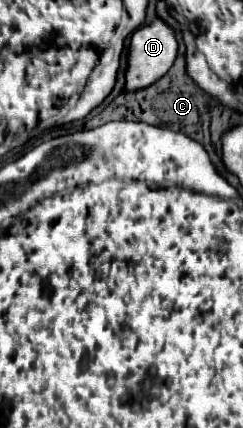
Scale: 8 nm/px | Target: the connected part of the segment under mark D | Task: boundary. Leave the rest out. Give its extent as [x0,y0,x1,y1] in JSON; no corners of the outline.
[125,17,179,91]

